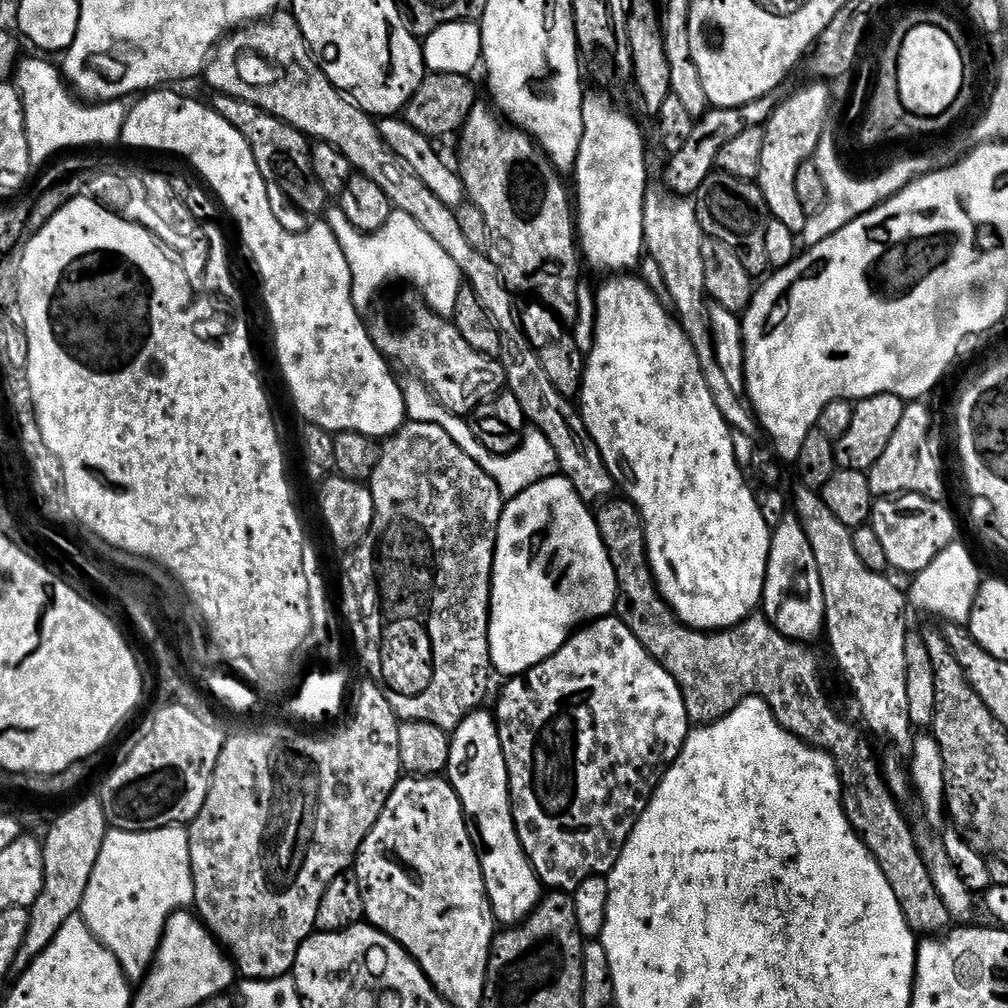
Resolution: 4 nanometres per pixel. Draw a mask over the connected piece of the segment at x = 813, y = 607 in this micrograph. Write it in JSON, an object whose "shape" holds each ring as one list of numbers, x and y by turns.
{"shape":[[785,515,772,528,772,545,764,579,763,615,783,636,797,642,813,642,825,635,824,595,810,538,795,515]]}

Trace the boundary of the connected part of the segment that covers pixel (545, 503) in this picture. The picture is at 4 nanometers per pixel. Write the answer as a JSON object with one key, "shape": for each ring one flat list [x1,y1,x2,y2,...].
{"shape":[[560,474,547,476,537,484,530,485,526,490,511,497,504,505,504,513,496,535,496,553,492,563,492,603,488,610,488,645,490,646,492,667,497,673,501,672,504,678,523,676,534,666,538,666,546,658,553,656,565,644,569,636,581,626,594,620,603,620,604,617,615,613,616,601,620,595,618,578,612,565,612,555,608,553,608,547,604,544,602,534,596,525,595,515,591,511,588,513,588,508,589,505,576,493,572,483,565,480]]}

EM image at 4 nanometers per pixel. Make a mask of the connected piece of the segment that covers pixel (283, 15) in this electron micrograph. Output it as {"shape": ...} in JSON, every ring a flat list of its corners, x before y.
{"shape":[[277,10,271,16,245,24,216,45,207,65,206,77,208,84,217,93,232,96,234,99,245,100,272,113,277,120,282,120,305,136,316,142,332,144,352,163,353,169,359,170,365,176,375,177,376,172,384,168,384,163,390,160,390,153,380,136,377,121,360,109,355,100,349,98,336,88,326,78,324,69,320,67,312,49,308,47,306,38,295,16,288,10]]}

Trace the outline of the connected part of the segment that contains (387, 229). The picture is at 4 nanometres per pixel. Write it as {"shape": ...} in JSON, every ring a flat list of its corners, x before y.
{"shape":[[338,206,327,209,326,223,332,227,332,233,338,238,342,250,346,254,346,262,352,271,352,301,359,309,365,307,376,296,376,291,387,280,405,280,408,286,424,297,428,307,433,308,439,316,451,317,456,311,458,294,462,287,460,267,410,218,410,214,393,211,392,217,377,232,359,232,350,226,350,218]]}

